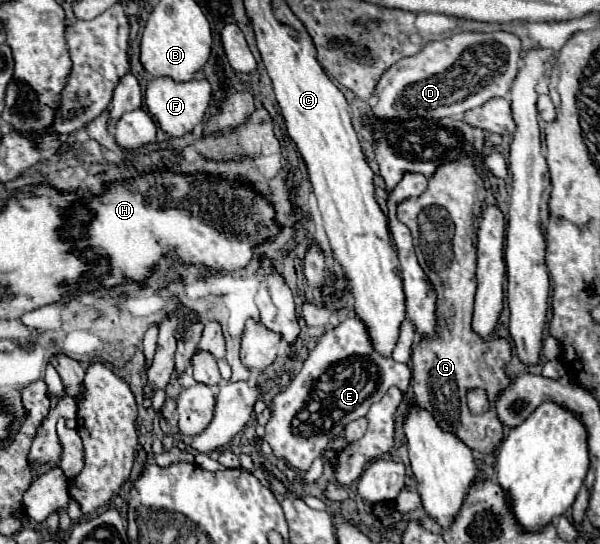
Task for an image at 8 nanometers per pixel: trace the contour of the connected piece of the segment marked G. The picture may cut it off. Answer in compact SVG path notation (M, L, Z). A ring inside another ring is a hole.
M466 158L460 162L442 164L436 174L428 180L428 190L418 198L408 198L398 206L398 218L412 230L414 248L418 262L422 270L428 274L428 278L434 284L434 290L438 294L438 336L436 340L422 340L412 350L412 390L416 396L416 404L420 408L426 408L434 420L438 420L440 428L446 428L446 432L454 432L468 448L488 456L496 450L500 440L504 438L504 424L498 420L498 416L476 416L468 410L466 404L466 392L472 388L482 388L488 392L490 404L494 402L494 396L510 384L510 378L504 372L504 364L512 356L512 346L502 340L494 338L490 342L484 342L474 330L472 330L472 308L474 308L474 292L476 292L476 234L478 234L478 218L482 212L484 202L484 184L482 178L476 174L474 158Z

